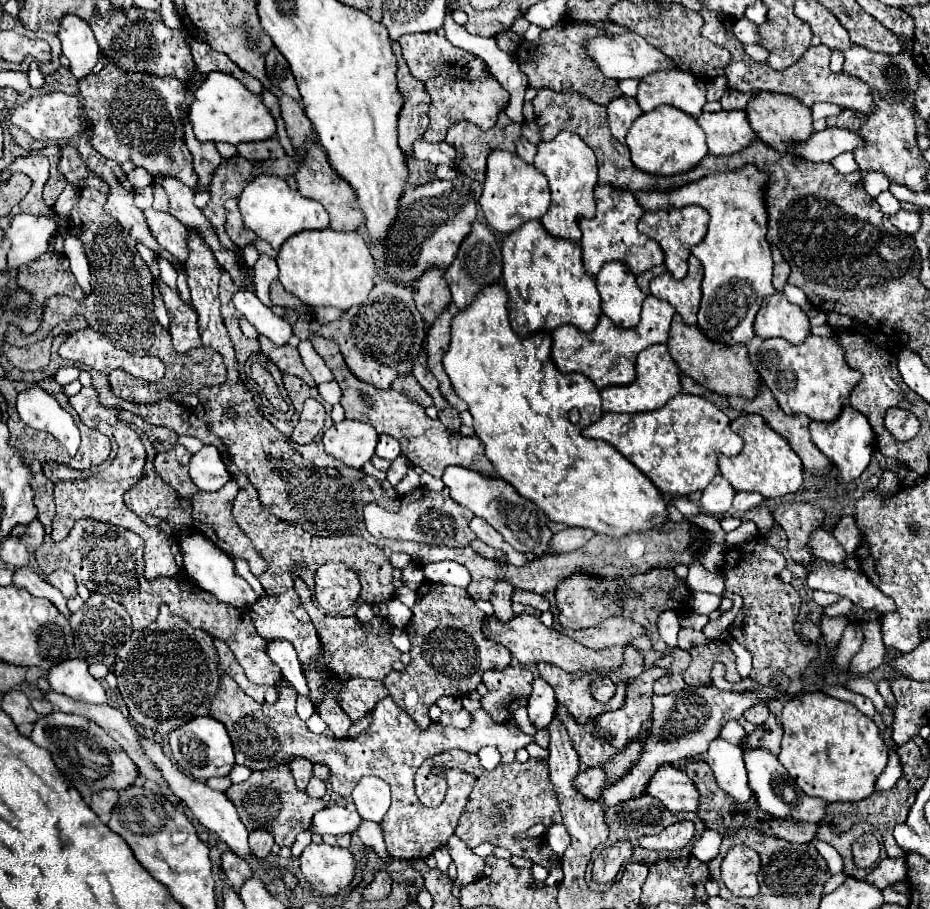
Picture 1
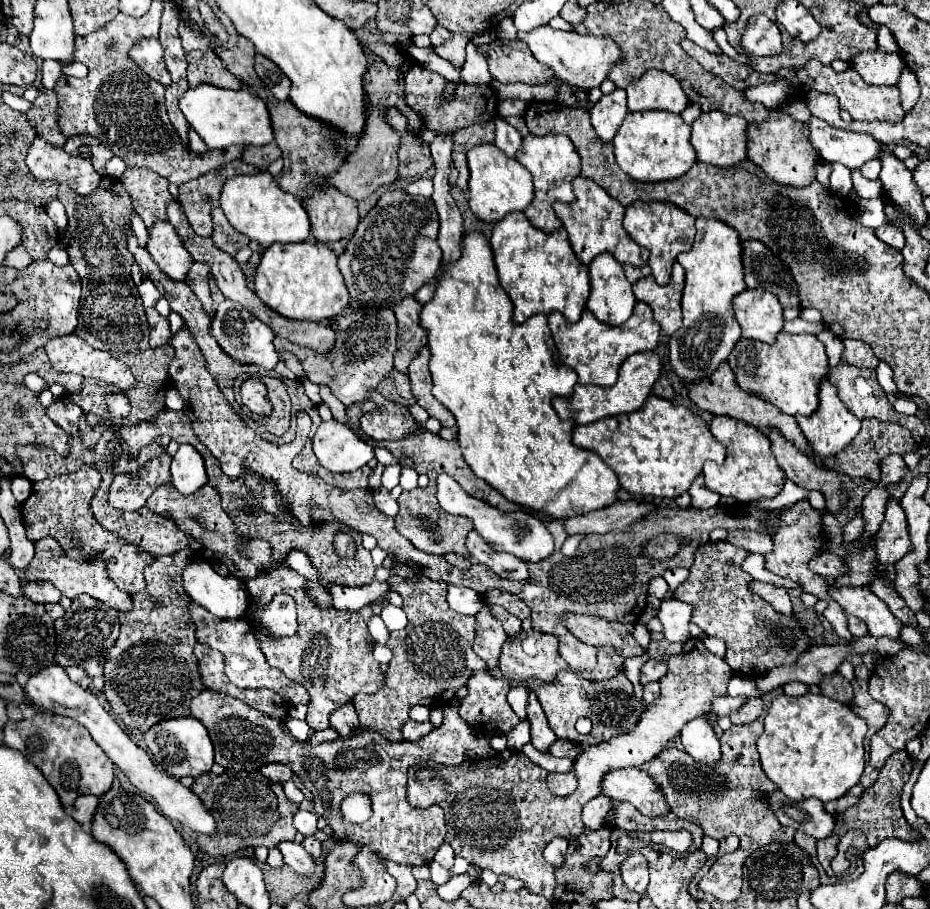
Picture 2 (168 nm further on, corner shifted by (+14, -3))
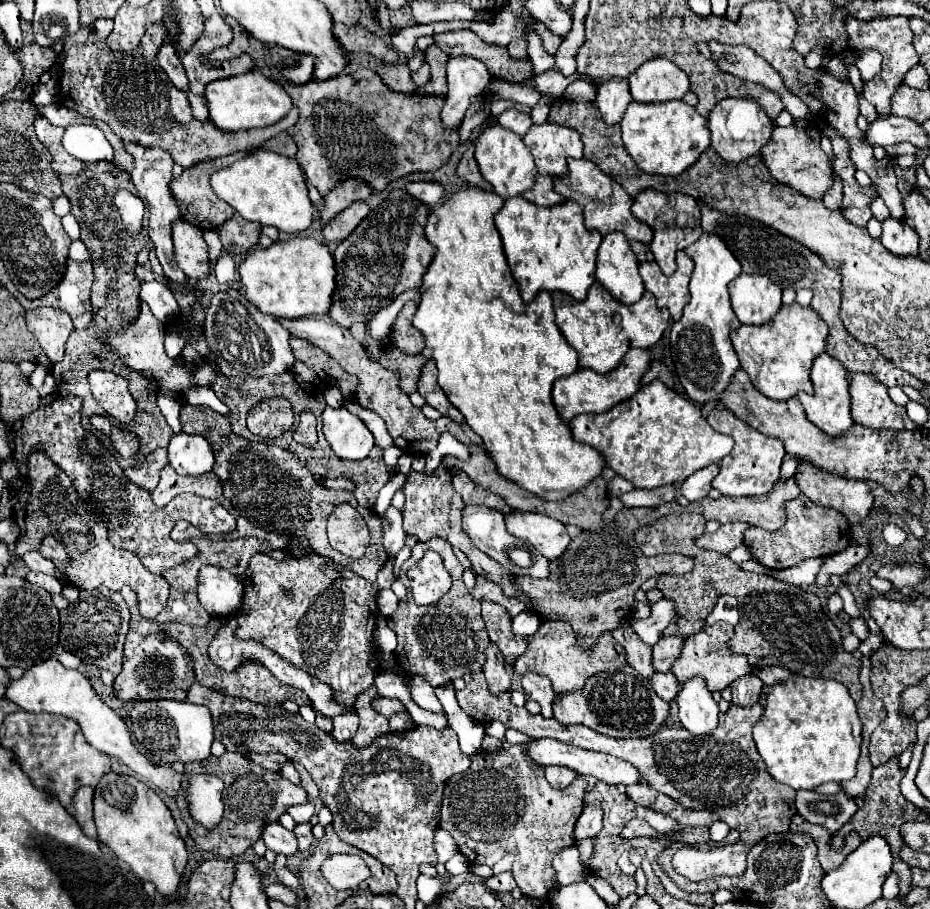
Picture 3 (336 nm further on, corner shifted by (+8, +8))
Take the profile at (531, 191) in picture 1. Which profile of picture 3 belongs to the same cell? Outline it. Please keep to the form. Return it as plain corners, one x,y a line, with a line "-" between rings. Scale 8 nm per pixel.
493,124
493,126
481,130
481,134
475,140
475,160
479,164
483,178
505,200
511,196
519,196
525,190
533,188
537,168
533,164
533,156
529,152
529,148
523,144
523,138
519,134
513,134
511,130
501,128
499,124

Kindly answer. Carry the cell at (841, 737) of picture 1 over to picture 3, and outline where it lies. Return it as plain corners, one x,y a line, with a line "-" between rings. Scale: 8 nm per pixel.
791,676
771,688
765,698
765,712
753,728
753,740
767,764
767,772
781,784
795,790
813,790
823,782
841,782
855,776
861,748
861,720
847,688
837,680

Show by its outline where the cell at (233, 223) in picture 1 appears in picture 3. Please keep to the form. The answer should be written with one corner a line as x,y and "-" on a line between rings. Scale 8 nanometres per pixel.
235,214
231,220
227,220
225,224
221,224
217,228
217,234
223,242
223,248
231,254
245,254
249,252
261,236
261,224
255,222
247,222
243,220
239,214

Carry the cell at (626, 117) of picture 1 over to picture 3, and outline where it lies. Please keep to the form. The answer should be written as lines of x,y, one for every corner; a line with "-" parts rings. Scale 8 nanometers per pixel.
611,78
599,84
597,106
607,124
621,122
629,102
631,102
631,94
629,94
629,84
625,78

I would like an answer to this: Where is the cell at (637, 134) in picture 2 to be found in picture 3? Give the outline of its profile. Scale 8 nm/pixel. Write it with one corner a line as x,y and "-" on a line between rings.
683,100
655,104
631,102
621,120
621,130
627,152
637,162
637,166
647,174
677,176
711,146
707,120

